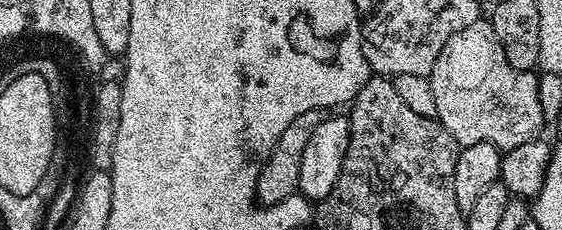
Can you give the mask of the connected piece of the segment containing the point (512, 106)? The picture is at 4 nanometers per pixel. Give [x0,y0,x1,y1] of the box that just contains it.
[428,19,544,153]

